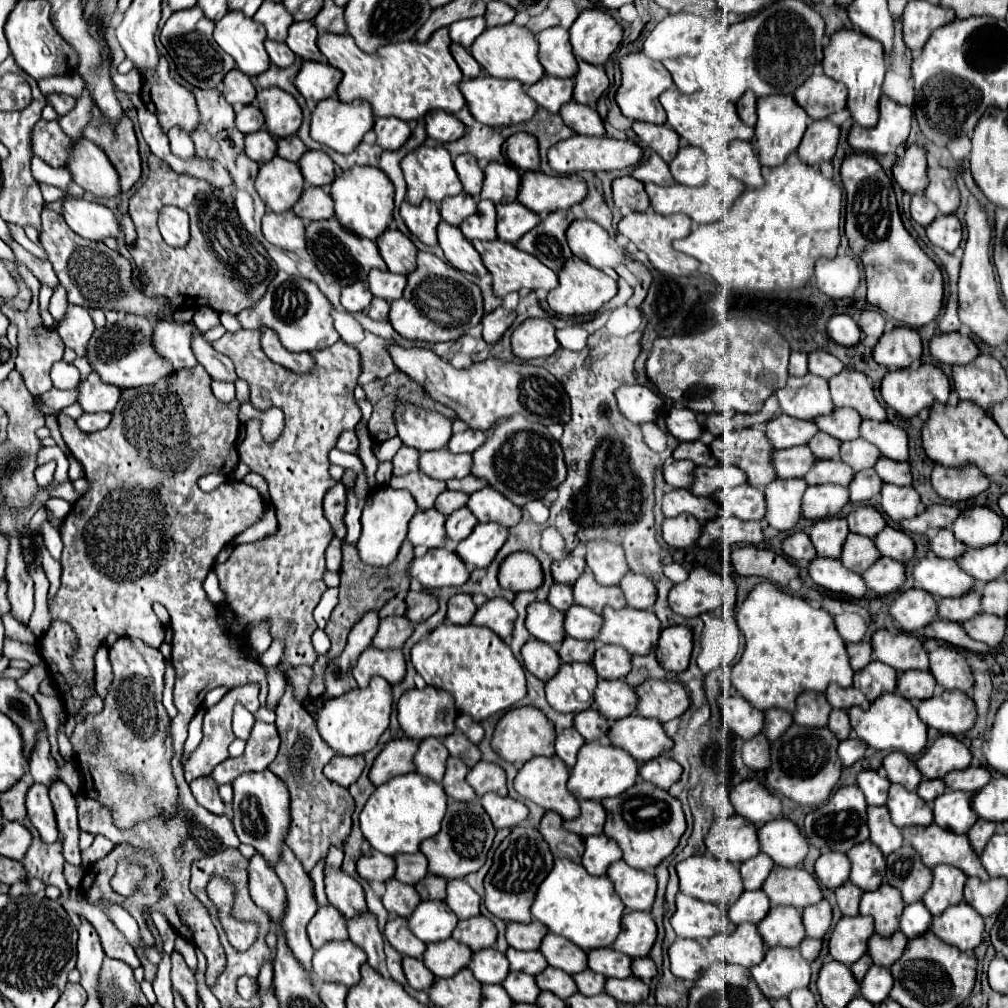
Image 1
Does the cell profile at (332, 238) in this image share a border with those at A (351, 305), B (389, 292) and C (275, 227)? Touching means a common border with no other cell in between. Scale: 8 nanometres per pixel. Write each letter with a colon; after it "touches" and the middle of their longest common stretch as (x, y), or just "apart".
A: touches (355, 282)
B: touches (377, 269)
C: touches (304, 231)

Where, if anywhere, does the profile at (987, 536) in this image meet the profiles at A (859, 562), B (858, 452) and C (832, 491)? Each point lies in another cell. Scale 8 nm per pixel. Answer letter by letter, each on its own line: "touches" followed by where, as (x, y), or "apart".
A: apart
B: apart
C: apart

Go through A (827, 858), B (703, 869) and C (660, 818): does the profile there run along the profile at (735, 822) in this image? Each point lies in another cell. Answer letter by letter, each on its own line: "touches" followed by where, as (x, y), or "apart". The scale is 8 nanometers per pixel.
A: apart
B: touches (722, 859)
C: apart

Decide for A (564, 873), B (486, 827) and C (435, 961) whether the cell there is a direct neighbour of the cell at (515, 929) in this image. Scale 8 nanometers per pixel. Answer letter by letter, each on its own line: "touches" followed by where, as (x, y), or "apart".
A: touches (542, 923)
B: apart
C: apart

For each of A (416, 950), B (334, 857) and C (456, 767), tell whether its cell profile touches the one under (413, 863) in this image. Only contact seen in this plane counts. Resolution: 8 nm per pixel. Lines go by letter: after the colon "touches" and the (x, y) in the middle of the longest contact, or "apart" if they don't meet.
A: apart
B: apart
C: apart

